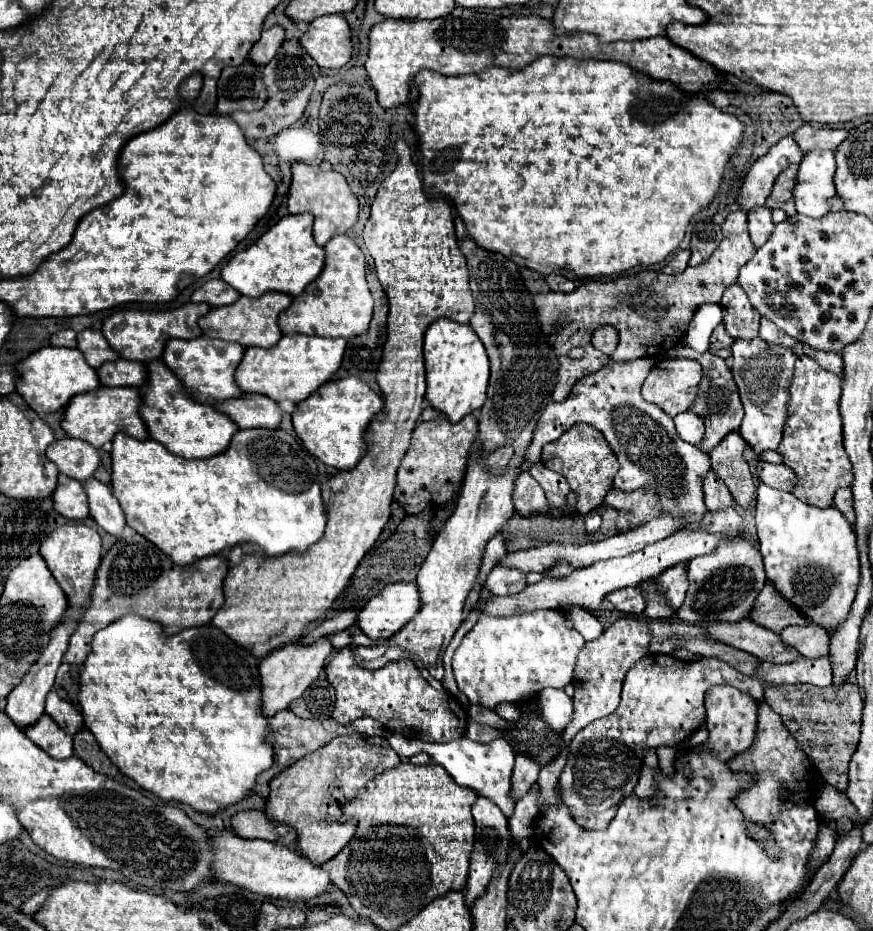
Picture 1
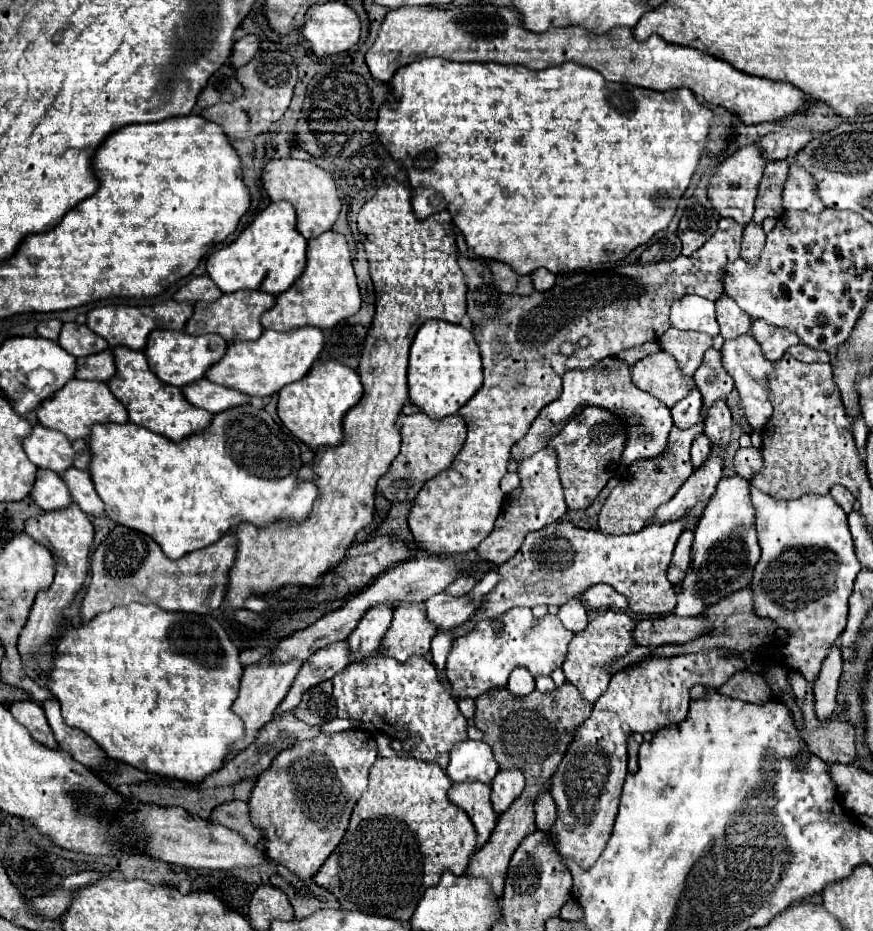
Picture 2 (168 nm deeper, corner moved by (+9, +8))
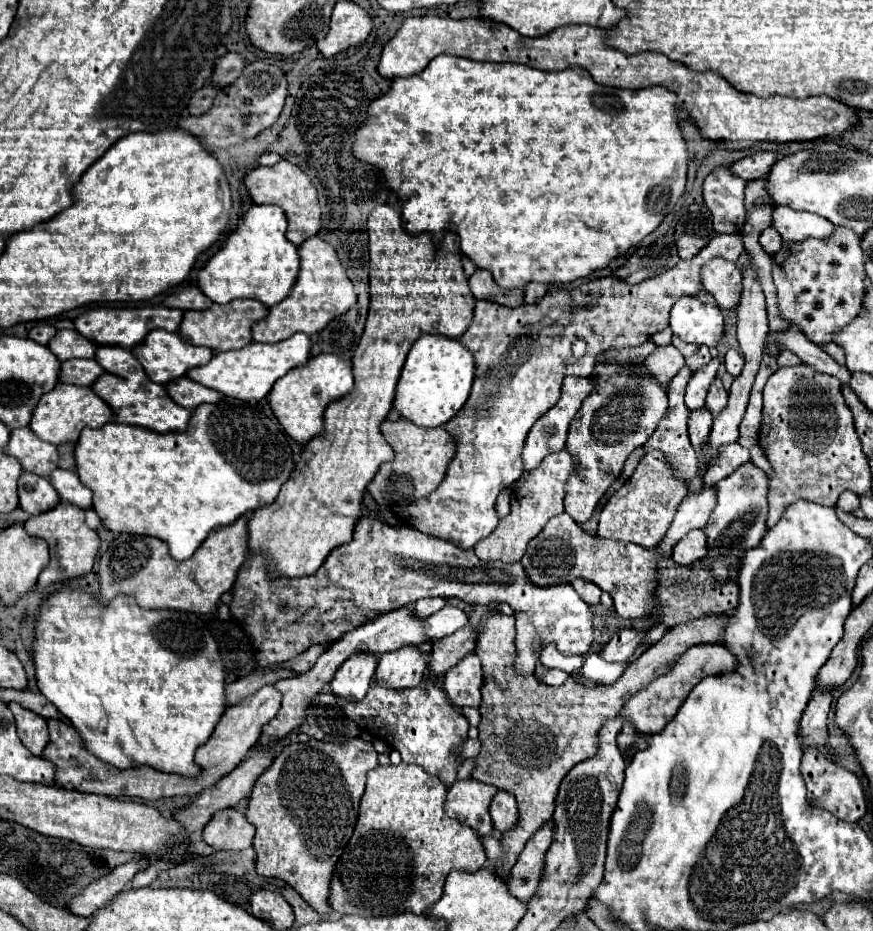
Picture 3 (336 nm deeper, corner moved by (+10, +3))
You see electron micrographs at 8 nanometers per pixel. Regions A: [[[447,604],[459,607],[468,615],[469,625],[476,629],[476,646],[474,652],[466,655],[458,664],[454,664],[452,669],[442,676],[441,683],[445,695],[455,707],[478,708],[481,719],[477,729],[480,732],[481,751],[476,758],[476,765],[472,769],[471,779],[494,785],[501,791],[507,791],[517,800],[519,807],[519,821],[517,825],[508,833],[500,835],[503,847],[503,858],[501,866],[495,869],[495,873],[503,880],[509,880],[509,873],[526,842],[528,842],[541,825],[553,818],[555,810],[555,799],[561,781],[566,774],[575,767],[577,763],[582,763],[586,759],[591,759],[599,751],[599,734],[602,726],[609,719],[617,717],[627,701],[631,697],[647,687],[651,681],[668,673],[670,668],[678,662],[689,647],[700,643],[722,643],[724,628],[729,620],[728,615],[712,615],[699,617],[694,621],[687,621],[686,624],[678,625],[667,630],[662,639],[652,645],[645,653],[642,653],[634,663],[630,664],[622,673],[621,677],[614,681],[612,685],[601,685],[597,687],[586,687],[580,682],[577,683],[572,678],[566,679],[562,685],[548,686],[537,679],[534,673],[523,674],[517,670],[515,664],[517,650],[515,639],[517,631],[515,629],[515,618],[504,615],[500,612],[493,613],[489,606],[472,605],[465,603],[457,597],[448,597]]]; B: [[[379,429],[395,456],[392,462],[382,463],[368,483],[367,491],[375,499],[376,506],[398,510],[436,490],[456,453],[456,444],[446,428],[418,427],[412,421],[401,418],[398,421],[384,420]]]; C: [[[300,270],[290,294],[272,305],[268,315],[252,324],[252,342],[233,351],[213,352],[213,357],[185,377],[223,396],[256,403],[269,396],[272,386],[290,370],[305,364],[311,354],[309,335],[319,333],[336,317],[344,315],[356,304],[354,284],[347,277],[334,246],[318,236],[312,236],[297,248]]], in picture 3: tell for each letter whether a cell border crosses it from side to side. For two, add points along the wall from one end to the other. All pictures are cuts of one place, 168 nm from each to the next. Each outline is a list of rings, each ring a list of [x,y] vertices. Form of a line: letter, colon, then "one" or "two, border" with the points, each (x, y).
A: two, border (475, 652), (480, 660), (483, 679), (480, 688), (479, 708)
B: one
C: two, border (308, 336), (304, 332), (294, 332), (290, 336), (276, 342), (252, 342)

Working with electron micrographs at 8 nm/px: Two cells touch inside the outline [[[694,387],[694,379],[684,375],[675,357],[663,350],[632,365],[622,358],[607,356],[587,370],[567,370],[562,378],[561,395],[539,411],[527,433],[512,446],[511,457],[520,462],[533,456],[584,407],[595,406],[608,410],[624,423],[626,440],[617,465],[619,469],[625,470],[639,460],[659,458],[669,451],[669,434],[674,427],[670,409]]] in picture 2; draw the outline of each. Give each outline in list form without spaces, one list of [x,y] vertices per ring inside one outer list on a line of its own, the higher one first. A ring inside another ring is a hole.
[[[659,350],[631,365],[633,384],[652,394],[667,408],[673,408],[695,387],[694,379],[683,374],[675,357]]]
[[[607,356],[587,370],[573,369],[565,372],[561,395],[539,411],[527,433],[512,446],[510,450],[512,459],[520,462],[544,449],[549,439],[556,436],[565,424],[588,406],[608,410],[624,423],[626,440],[617,465],[619,469],[625,470],[639,460],[659,458],[669,451],[669,434],[674,427],[670,408],[652,394],[640,390],[633,384],[629,363],[616,356]]]

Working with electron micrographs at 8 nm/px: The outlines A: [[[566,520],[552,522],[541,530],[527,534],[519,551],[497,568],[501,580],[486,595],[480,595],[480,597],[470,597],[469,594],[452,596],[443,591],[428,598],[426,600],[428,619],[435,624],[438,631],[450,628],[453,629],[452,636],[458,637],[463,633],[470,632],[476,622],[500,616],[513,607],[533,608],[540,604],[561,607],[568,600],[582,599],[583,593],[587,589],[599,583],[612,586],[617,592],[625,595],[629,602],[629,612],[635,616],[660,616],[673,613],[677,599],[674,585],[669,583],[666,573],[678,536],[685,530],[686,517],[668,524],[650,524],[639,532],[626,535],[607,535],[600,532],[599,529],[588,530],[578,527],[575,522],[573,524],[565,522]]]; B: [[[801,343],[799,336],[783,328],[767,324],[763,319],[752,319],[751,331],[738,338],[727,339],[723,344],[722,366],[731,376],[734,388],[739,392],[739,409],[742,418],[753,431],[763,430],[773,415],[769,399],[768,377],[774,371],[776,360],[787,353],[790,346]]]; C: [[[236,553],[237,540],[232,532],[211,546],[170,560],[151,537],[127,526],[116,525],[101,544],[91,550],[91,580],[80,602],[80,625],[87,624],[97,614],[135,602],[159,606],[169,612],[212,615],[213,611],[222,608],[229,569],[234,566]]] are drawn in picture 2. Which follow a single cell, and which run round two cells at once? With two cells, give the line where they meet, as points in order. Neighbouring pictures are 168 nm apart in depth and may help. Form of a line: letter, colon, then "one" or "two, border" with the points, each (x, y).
A: two, border (486, 594), (484, 602), (469, 620), (451, 628)
B: two, border (751, 332), (759, 344), (762, 353), (768, 359), (775, 361)
C: one

